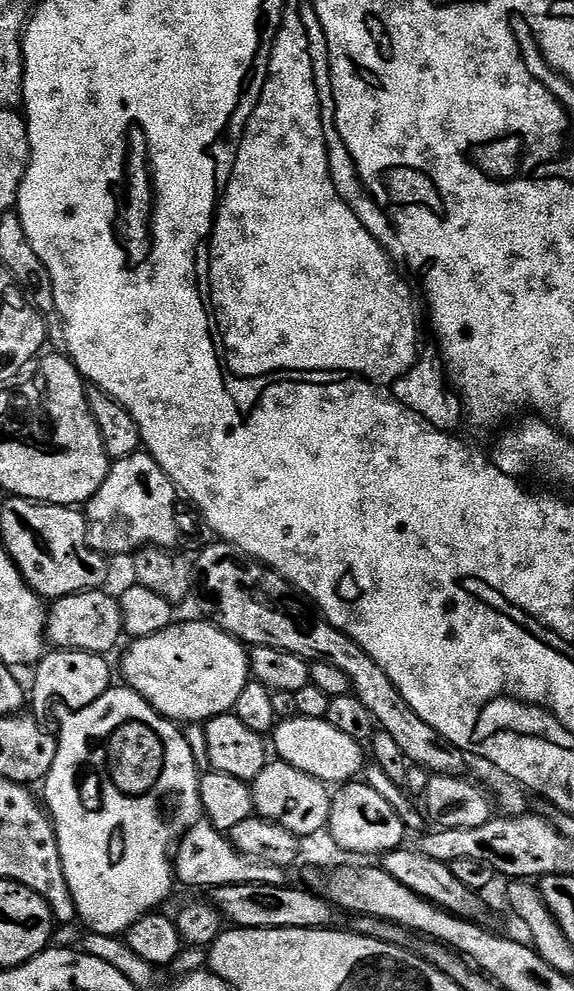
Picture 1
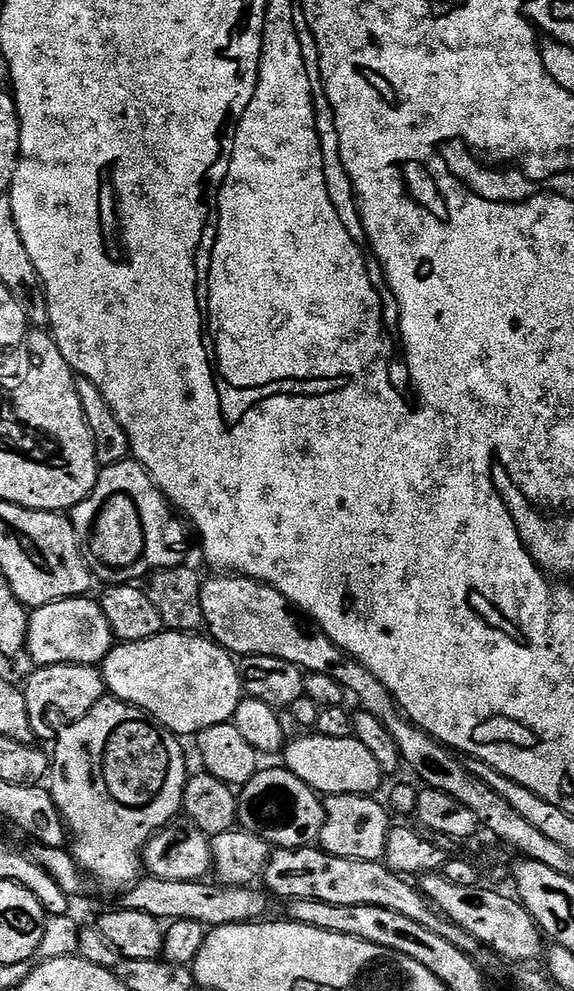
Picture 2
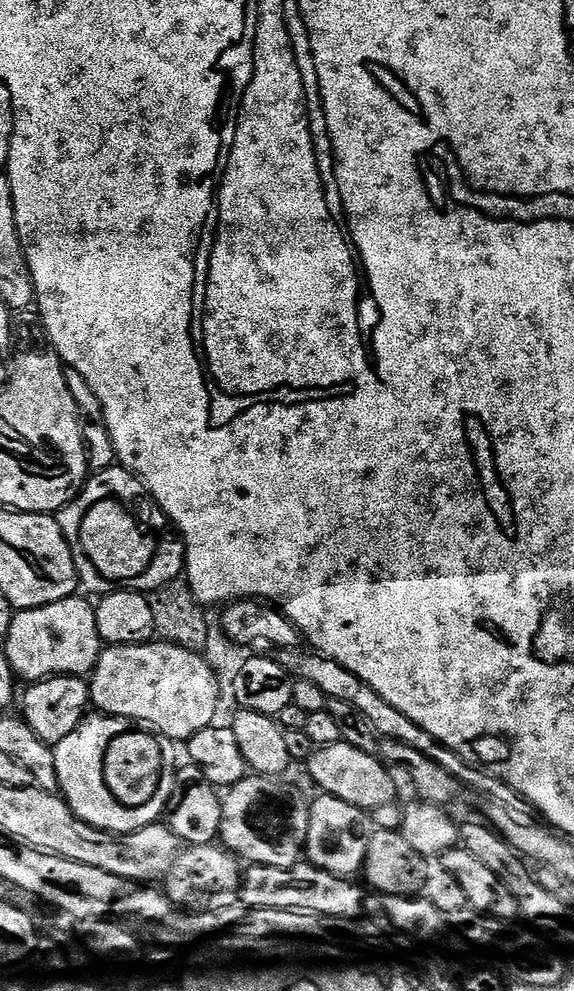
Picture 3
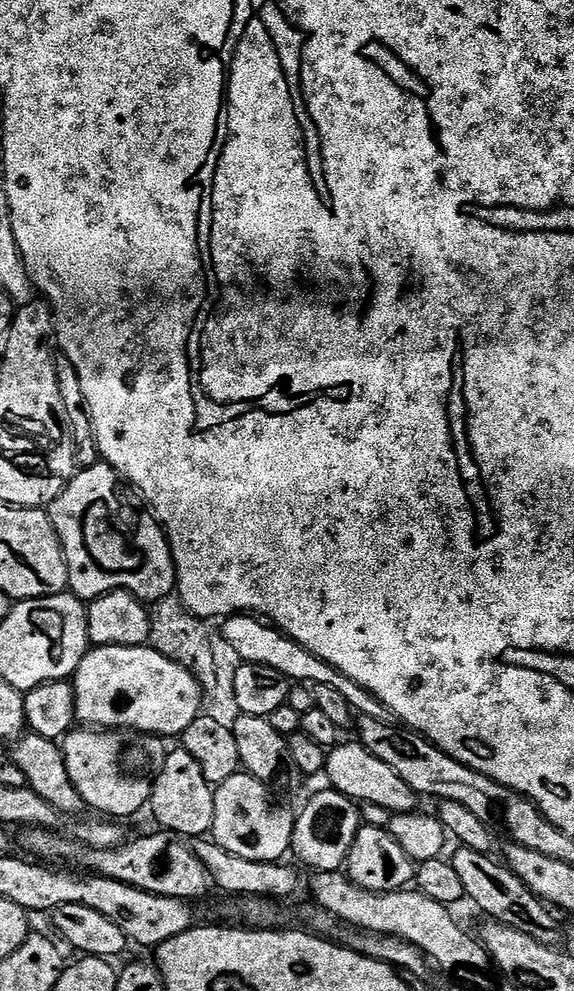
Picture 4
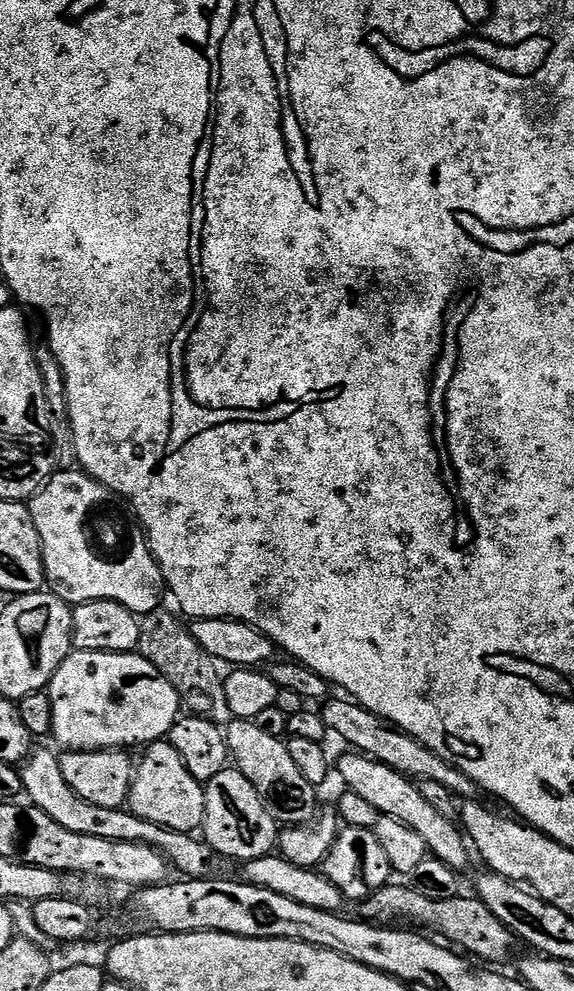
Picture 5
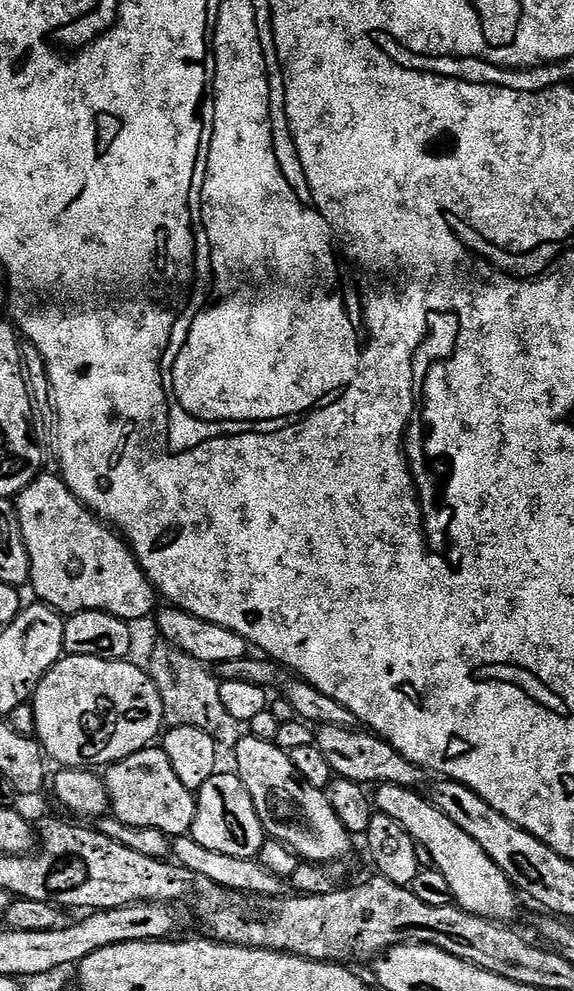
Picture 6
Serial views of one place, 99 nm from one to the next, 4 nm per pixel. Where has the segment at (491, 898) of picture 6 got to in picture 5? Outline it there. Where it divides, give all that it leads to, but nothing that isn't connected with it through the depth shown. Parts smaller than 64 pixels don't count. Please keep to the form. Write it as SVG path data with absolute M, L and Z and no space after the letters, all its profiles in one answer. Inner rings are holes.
M348 755L352 756L344 756L340 760L340 776L344 779L343 787L347 791L359 794L366 802L372 803L380 811L381 816L398 818L398 822L410 826L410 830L414 830L414 834L420 835L422 842L426 842L429 853L435 859L446 862L457 870L463 870L467 866L470 844L465 833L453 821L438 814L438 810L434 810L434 806L430 806L426 798L422 798L419 783L403 776L398 770L373 760L370 756Z

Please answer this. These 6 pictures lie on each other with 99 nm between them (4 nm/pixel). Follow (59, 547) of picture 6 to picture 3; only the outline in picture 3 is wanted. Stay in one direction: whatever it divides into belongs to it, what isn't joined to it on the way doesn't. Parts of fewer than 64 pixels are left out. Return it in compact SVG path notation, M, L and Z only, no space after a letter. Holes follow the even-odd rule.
M113 466L101 472L89 475L78 495L76 495L68 505L60 509L58 519L60 521L62 534L66 538L70 550L74 554L76 575L79 583L82 585L83 591L85 588L88 592L96 592L95 594L107 594L117 590L122 592L143 592L145 594L150 594L154 590L158 590L158 586L166 586L166 582L181 579L182 573L185 571L184 554L186 549L184 541L181 540L179 535L174 531L168 519L168 515L156 505L156 501L153 500L152 495L148 493L148 487L142 483L138 476L128 471L128 469L123 466Z

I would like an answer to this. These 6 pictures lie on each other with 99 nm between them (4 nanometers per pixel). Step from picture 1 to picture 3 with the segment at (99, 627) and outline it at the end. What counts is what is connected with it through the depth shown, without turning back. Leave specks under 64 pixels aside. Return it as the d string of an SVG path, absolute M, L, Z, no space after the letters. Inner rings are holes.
M69 598L46 606L25 608L13 615L10 630L2 640L2 651L21 681L47 680L50 676L84 678L96 667L102 651L96 610L91 603L80 599Z

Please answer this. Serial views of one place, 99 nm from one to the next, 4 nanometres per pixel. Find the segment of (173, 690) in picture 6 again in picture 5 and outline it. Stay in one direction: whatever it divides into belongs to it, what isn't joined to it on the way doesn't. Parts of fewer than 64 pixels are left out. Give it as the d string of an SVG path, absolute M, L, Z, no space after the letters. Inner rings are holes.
M164 611L151 612L140 620L139 655L145 656L178 690L181 709L187 715L200 716L221 726L231 724L234 717L230 706L226 706L226 690L217 661L198 646L191 627L175 611Z

